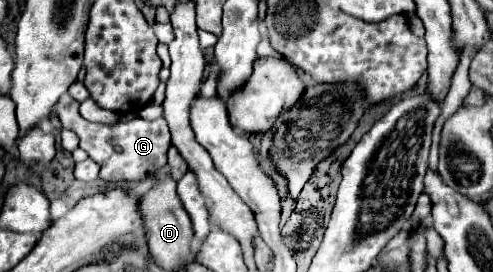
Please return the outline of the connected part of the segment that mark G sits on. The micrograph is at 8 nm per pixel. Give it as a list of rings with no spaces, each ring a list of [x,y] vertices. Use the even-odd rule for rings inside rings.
[[[63,94],[59,98],[59,104],[55,104],[55,114],[61,120],[61,126],[67,130],[73,130],[79,136],[79,148],[83,148],[91,160],[95,160],[101,166],[99,178],[107,182],[117,182],[117,180],[143,180],[147,174],[157,172],[161,166],[167,164],[167,150],[171,146],[169,140],[169,128],[165,118],[157,120],[143,120],[143,118],[133,118],[127,122],[117,122],[113,126],[105,124],[95,124],[87,122],[79,114],[79,102],[71,98],[69,94]],[[115,146],[121,147],[121,152],[115,152]]]

